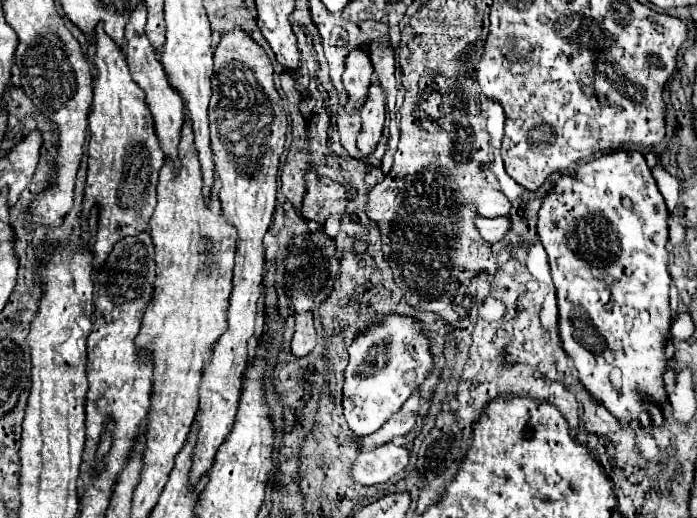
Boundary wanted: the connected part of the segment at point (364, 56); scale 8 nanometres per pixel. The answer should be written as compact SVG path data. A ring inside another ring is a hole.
M352 49L346 57L346 71L342 75L344 87L350 95L350 103L346 105L346 113L354 113L358 111L358 103L366 101L368 95L368 85L372 83L372 75L374 75L374 67L370 61L370 49Z

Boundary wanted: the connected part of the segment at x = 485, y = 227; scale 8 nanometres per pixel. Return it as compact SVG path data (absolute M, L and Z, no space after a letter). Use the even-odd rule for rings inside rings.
M478 217L478 231L480 235L488 241L488 243L498 243L506 237L506 233L512 227L510 217L494 217L494 219L486 219L486 217Z

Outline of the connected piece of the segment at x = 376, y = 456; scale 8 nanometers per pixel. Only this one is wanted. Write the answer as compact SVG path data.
M386 443L370 451L362 451L352 467L352 477L362 485L376 485L390 481L410 465L410 451L406 447Z

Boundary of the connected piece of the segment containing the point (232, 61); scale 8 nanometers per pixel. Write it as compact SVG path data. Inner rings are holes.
M240 27L222 35L214 51L214 77L210 101L210 137L214 149L214 163L220 179L222 209L238 229L234 289L228 307L228 329L216 341L216 349L204 381L200 385L200 409L192 431L198 433L194 465L190 483L198 483L210 469L218 447L232 431L240 401L242 375L248 365L248 341L254 335L256 305L260 297L260 283L264 273L264 235L270 227L276 207L276 187L280 155L286 141L286 111L280 107L280 95L274 87L274 69L266 51Z

